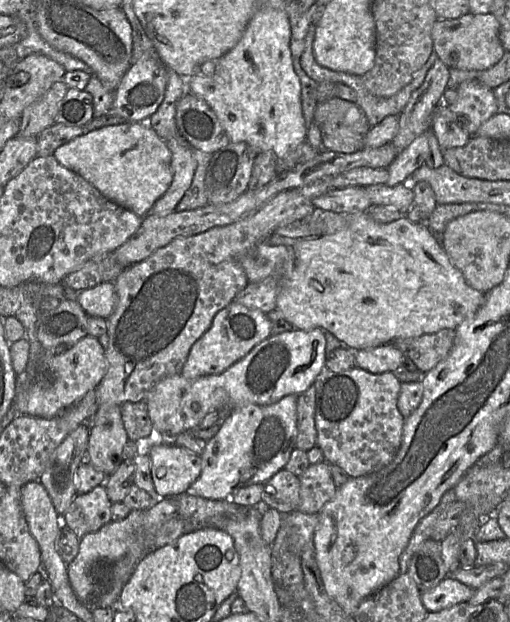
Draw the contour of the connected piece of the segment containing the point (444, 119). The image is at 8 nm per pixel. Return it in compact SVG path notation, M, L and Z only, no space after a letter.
M442 101L438 104L430 129L437 137L442 155L446 149L465 146L471 138L471 135L458 125L457 115L447 107L449 105Z

